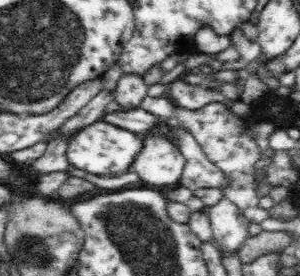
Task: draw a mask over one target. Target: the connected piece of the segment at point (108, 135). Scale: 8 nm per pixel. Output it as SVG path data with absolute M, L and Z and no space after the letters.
M100 120L83 127L81 131L75 131L75 135L69 139L67 145L67 160L71 165L87 173L113 177L131 170L141 147L143 147L143 140L137 134Z

